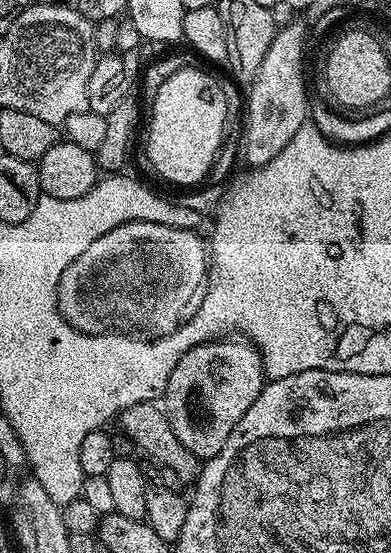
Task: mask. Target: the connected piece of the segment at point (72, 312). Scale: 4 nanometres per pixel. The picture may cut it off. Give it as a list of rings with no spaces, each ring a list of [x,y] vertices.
[[[130,221],[110,229],[66,267],[58,281],[58,309],[73,327],[87,335],[139,333],[159,337],[177,331],[196,310],[208,281],[209,248],[187,227],[171,227],[154,221]]]

